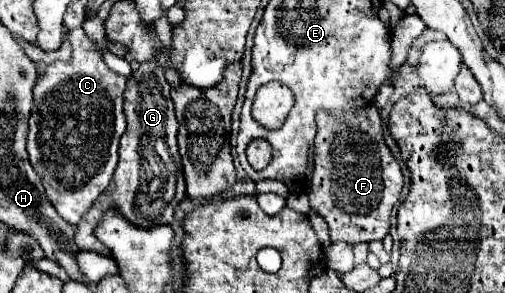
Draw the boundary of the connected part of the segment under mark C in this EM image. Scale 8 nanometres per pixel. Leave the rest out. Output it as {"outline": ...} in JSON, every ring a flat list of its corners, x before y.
{"outline":[[81,26,69,30,67,40,71,42,71,50,73,50,71,58,67,62,57,60,49,64,33,86,35,102,29,116,27,148,29,148,29,162,35,168,35,172,39,172,49,202,55,206,61,218,77,226,85,216,85,212,91,208,91,204,99,198,99,194,107,190,113,178,113,170,117,166,119,138,125,132,123,90,127,78,107,68,107,64,103,62,101,48,95,44,93,38,85,34]]}

